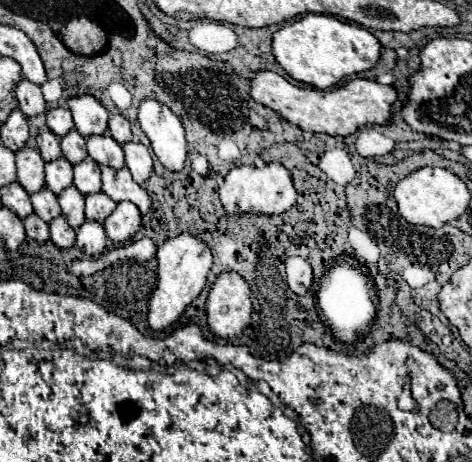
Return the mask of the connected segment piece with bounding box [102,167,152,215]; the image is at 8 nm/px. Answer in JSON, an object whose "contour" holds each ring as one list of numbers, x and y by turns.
{"contour":[[104,167,102,169,102,193,106,193,114,203,132,201,140,209,140,215,146,215,152,205,150,195,146,193,146,189,142,189,132,179,128,169,116,171,116,169]]}

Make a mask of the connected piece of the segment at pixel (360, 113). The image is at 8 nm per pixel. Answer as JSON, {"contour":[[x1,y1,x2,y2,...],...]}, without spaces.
{"contour":[[254,71,254,77,250,79,250,97,252,101,276,111,284,121,298,125,302,131,346,137,360,125,388,123,390,107,398,93,392,85,380,85,368,79,350,79,332,89,314,89,298,87,272,71]]}

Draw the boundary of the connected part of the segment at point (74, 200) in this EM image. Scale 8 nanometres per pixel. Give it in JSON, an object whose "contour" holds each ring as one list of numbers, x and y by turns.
{"contour":[[72,185,60,193,58,201,68,225,78,229,84,223,84,195]]}

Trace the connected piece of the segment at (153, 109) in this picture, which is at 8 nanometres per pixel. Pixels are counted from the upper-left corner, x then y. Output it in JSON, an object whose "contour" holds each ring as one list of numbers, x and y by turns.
{"contour":[[146,99,140,105,138,121,158,161,172,173,182,171,186,163,186,139,180,119,166,105]]}

